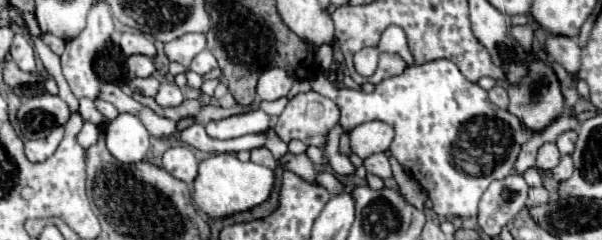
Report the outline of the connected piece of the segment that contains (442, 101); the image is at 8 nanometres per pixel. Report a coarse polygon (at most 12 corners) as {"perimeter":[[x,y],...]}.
{"perimeter":[[449,60],[371,94],[341,108],[339,152],[369,120],[439,216],[477,216],[531,136]]}

